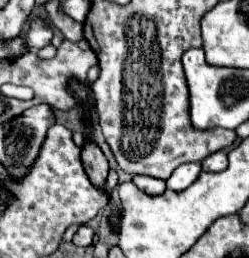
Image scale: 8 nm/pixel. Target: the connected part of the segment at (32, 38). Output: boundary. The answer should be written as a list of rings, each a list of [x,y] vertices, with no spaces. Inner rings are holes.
[[[33,19],[31,21],[31,29],[25,35],[25,39],[27,39],[29,45],[35,45],[35,51],[39,51],[41,47],[45,47],[45,45],[51,43],[53,31],[43,23],[43,19]]]

